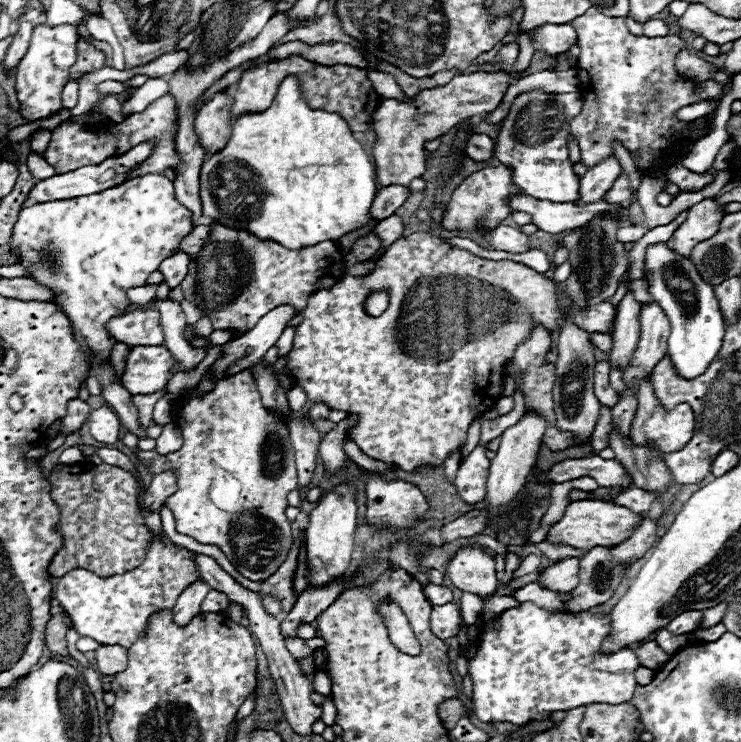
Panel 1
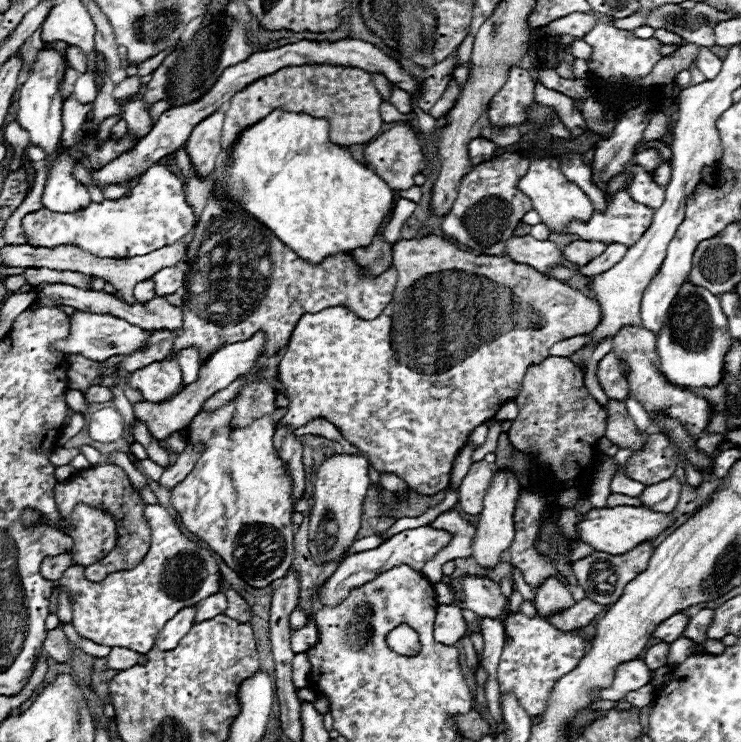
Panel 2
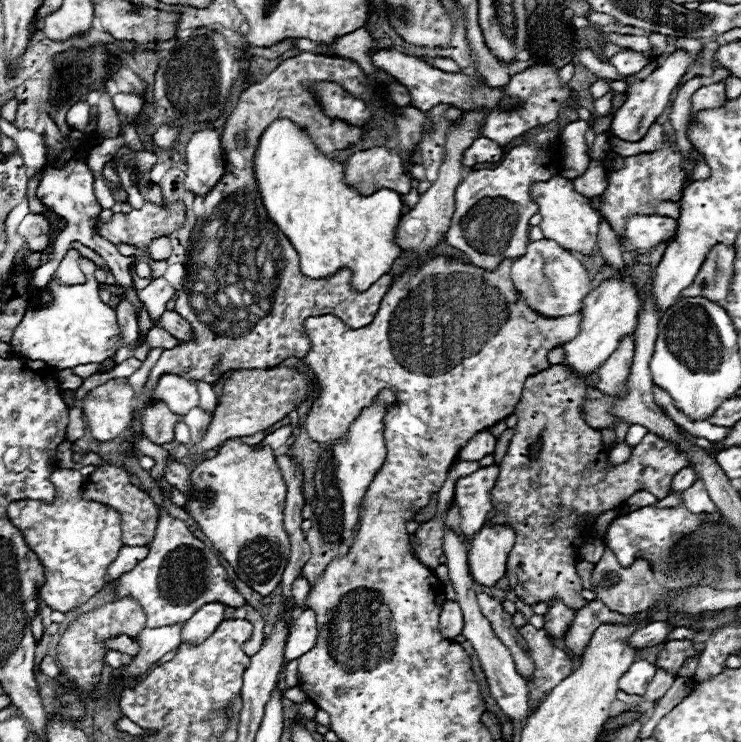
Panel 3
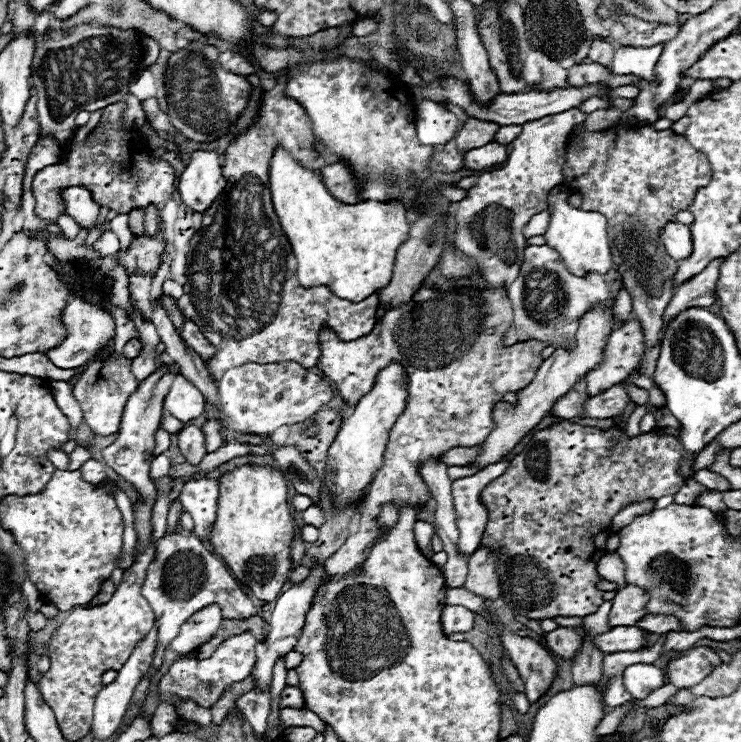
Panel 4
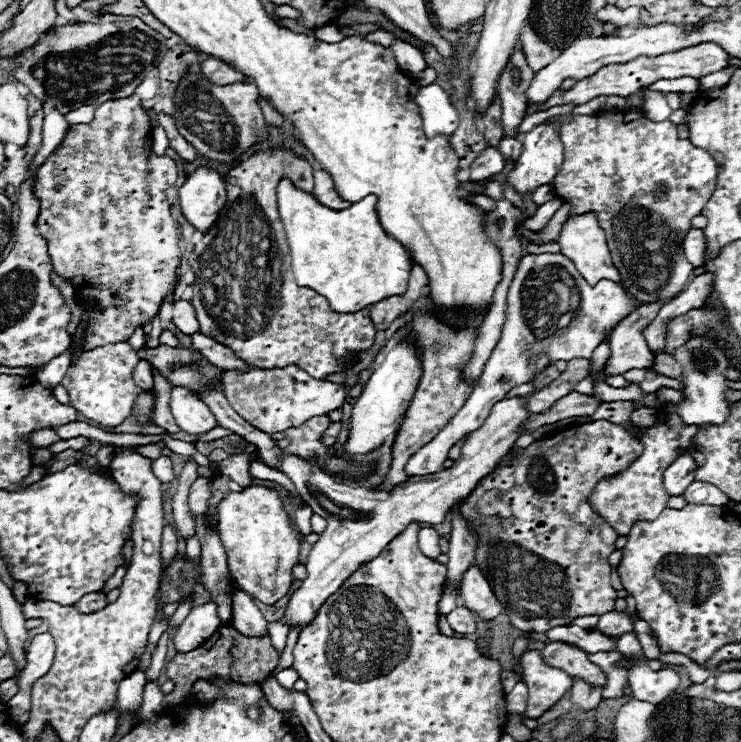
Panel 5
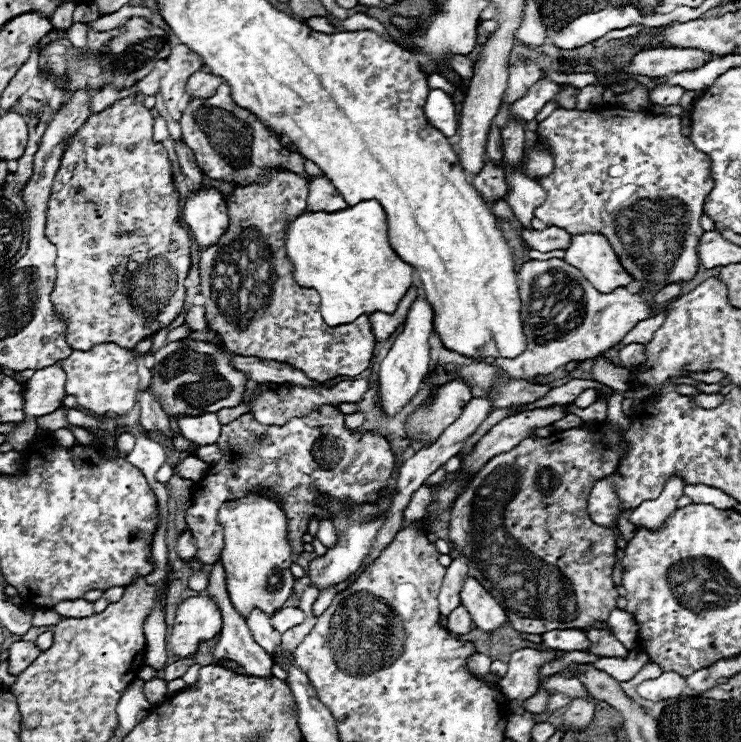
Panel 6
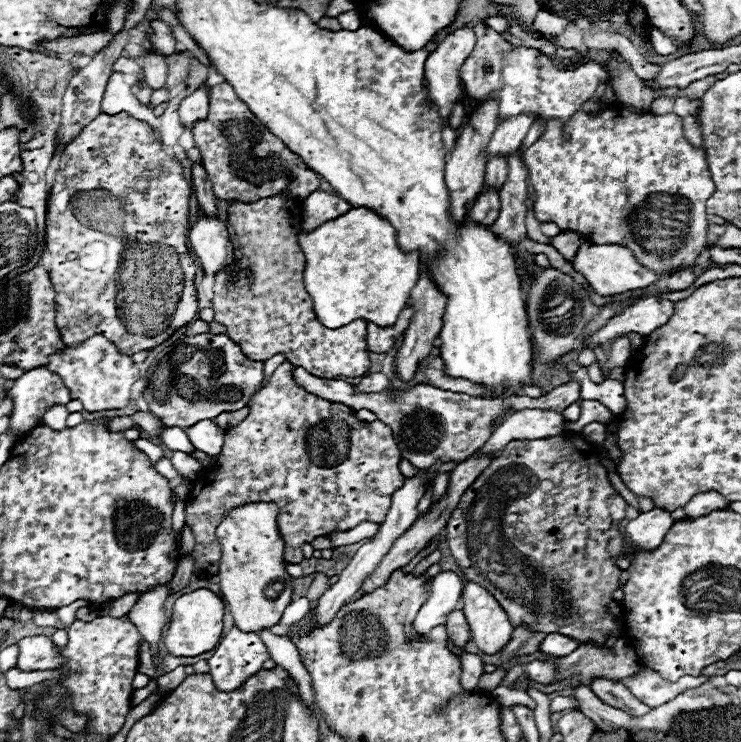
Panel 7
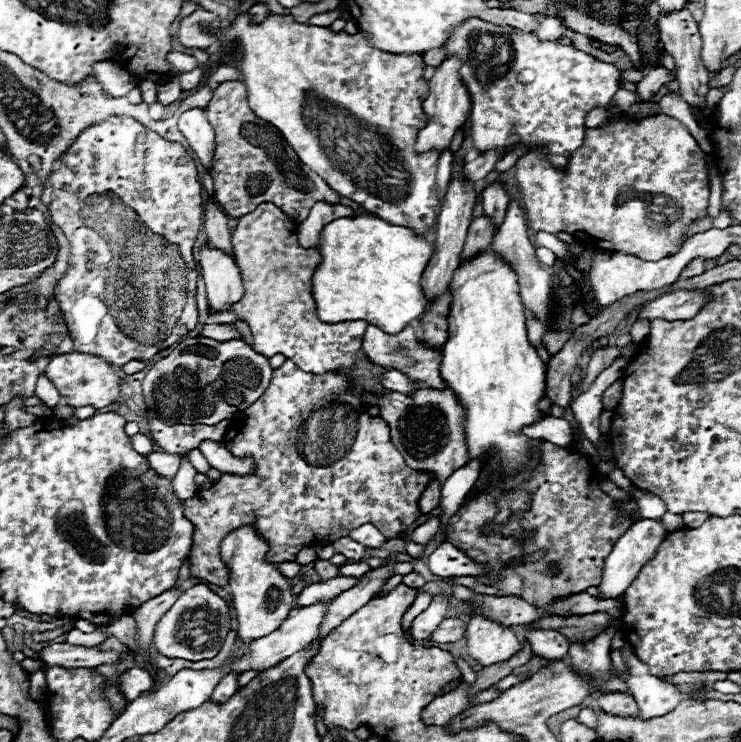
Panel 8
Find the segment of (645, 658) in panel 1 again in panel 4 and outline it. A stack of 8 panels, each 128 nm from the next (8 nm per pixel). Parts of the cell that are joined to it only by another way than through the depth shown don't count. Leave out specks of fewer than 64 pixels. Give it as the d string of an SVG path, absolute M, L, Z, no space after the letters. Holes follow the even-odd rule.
M692 646L678 656L672 656L666 666L668 682L676 688L690 688L698 684L716 664L720 656L708 646Z

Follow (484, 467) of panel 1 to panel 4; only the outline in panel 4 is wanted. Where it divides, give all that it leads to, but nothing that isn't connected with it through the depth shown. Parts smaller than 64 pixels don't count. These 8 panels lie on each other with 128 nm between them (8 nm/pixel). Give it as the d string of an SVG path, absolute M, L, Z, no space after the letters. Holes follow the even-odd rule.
M502 460L502 462L486 466L474 476L458 478L452 482L456 526L460 532L458 548L466 554L472 554L480 546L486 520L488 520L488 510L480 502L480 494L494 478L498 478L506 470L506 466L508 462Z

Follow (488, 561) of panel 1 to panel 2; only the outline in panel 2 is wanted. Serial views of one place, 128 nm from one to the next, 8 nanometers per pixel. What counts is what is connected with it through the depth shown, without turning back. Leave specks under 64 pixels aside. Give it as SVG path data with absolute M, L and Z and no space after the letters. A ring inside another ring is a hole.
M462 576L460 584L464 592L464 608L472 610L478 616L490 618L496 618L504 612L506 600L494 580L480 576Z

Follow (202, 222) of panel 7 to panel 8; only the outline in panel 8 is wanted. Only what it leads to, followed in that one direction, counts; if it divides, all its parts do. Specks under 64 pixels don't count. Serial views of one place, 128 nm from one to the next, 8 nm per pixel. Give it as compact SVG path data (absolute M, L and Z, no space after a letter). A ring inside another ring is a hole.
M204 244L200 248L198 262L206 284L206 296L214 310L222 310L226 304L234 304L242 298L242 278L232 256Z

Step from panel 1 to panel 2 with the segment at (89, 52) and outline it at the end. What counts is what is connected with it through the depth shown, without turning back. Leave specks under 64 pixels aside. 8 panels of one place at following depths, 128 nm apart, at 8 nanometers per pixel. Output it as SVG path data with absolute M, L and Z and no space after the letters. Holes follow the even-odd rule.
M68 46L66 50L66 56L68 56L68 64L78 70L78 72L86 72L86 60L84 60L84 54L78 46Z

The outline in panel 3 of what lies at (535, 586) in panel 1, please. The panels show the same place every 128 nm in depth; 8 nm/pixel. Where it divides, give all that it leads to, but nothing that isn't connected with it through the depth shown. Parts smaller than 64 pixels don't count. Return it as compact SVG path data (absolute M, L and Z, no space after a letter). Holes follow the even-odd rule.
M590 600L584 608L580 608L576 612L574 622L570 624L570 630L564 636L566 646L570 648L570 652L576 658L582 658L584 648L588 646L594 630L602 622L630 622L630 618L626 618L624 614L608 610L600 600Z

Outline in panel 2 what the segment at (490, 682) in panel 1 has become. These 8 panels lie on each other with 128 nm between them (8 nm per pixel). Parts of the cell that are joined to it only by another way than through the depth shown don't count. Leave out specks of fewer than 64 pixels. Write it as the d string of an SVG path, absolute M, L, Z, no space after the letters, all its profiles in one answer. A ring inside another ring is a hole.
M522 612L508 614L506 616L506 640L498 664L498 684L500 694L514 694L520 702L520 706L530 716L538 716L546 710L548 698L564 674L574 670L586 650L590 650L590 640L582 636L582 630L562 632L554 628L550 622L546 622L540 616L528 618ZM636 658L630 662L618 664L614 670L612 686L606 690L598 690L598 694L602 700L618 702L618 700L624 700L628 692L634 692L648 682L650 682L650 668L640 658Z

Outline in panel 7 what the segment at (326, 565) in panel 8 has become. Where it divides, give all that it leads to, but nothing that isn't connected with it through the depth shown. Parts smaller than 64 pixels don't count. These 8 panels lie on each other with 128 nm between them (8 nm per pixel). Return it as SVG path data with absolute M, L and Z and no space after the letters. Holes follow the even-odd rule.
M316 574L308 592L306 592L306 598L310 600L310 612L316 610L316 604L318 604L318 598L328 590L328 576L324 574Z

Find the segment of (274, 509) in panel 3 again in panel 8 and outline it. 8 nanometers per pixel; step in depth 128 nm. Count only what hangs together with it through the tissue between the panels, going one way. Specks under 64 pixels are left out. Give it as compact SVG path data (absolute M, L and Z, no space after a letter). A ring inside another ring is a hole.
M250 524L232 530L220 542L222 562L226 562L226 568L230 572L226 586L232 594L232 608L238 620L238 638L244 642L274 632L296 606L296 596L290 590L292 586L288 584L288 578L280 574L280 570L274 568L274 564L264 560L268 550L268 542Z

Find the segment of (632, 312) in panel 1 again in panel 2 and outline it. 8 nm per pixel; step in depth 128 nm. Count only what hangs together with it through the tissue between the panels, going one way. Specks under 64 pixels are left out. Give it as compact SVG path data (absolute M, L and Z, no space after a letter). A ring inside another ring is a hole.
M624 326L614 336L612 352L618 354L618 358L628 364L630 372L626 374L626 380L630 386L630 396L634 396L634 400L640 402L642 408L650 416L654 416L656 412L662 412L668 418L678 420L692 438L702 432L702 428L708 424L710 414L712 414L710 404L704 398L698 398L686 390L680 390L680 388L672 386L670 382L666 382L666 378L662 378L662 374L658 370L660 362L658 362L658 354L656 354L656 336L652 332L648 332L642 326Z

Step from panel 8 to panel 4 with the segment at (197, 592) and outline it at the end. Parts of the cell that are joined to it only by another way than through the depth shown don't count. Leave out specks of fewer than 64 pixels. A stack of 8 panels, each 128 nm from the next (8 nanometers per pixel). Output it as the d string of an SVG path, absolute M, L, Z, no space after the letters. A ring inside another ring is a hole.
M210 604L198 610L180 626L180 632L172 640L170 648L178 652L180 656L194 652L196 648L200 648L204 642L208 642L216 634L220 622L222 622L222 612L216 604Z

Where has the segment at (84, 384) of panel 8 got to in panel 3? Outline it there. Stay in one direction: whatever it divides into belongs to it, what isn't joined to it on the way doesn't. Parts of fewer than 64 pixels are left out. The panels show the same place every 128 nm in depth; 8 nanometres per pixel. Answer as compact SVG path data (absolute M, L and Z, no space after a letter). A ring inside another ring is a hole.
M108 380L82 400L90 434L100 442L118 438L130 424L134 392L124 380Z

